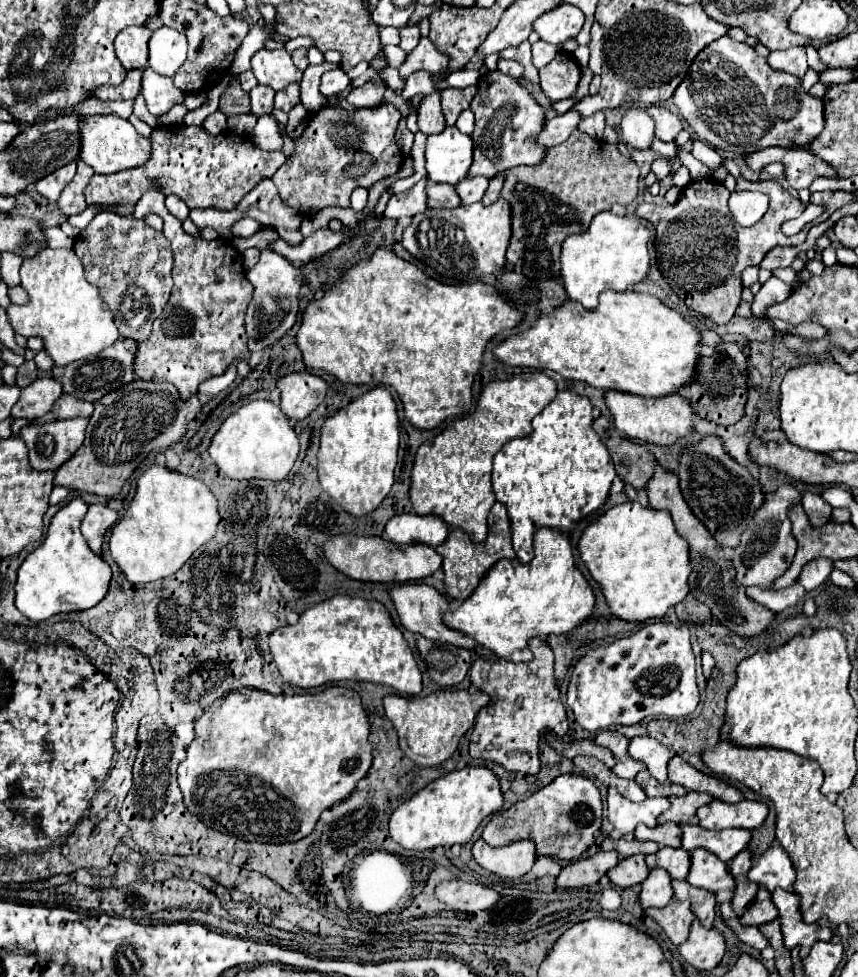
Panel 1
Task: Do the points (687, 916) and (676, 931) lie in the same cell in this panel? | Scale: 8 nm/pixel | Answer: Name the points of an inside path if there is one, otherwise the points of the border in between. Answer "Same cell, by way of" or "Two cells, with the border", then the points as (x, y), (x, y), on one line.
Same cell, by way of (679, 919)

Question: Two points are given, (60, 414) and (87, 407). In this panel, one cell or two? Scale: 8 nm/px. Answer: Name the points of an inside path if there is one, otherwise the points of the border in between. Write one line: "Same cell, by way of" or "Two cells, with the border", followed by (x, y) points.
Same cell, by way of (74, 407)

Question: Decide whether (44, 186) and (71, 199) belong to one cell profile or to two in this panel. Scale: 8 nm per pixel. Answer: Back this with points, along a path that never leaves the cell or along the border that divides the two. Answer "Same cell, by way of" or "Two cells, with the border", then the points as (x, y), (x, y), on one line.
Two cells, with the border (56, 202), (58, 200), (58, 197), (61, 195), (61, 192), (73, 181), (77, 169), (77, 160)

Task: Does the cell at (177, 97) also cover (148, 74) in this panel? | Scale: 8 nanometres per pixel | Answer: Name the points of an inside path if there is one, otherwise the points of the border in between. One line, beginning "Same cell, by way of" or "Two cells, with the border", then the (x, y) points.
Same cell, by way of (163, 87)

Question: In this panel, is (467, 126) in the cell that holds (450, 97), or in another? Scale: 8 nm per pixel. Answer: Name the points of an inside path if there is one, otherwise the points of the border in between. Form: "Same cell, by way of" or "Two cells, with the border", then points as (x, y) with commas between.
Two cells, with the border (456, 126), (456, 121), (459, 117), (459, 114), (463, 110), (470, 109)

